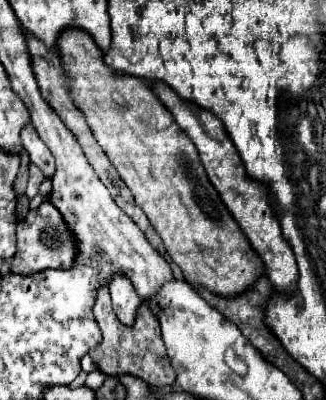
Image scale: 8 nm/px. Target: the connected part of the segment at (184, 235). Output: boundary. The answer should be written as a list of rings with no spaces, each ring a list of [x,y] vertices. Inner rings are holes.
[[[66,29],[66,33],[60,33],[58,57],[62,61],[64,75],[70,79],[70,97],[74,105],[82,111],[86,123],[90,123],[98,145],[104,149],[114,169],[132,191],[136,205],[142,207],[152,227],[162,237],[166,251],[170,253],[174,263],[180,265],[184,279],[190,285],[202,285],[222,297],[234,297],[246,291],[258,277],[264,275],[264,265],[260,257],[252,251],[234,217],[220,201],[216,189],[206,177],[194,143],[178,127],[172,113],[162,105],[162,101],[142,79],[130,75],[114,75],[112,69],[106,67],[106,63],[102,61],[102,51],[98,49],[98,45],[94,45],[94,39],[84,29]]]

